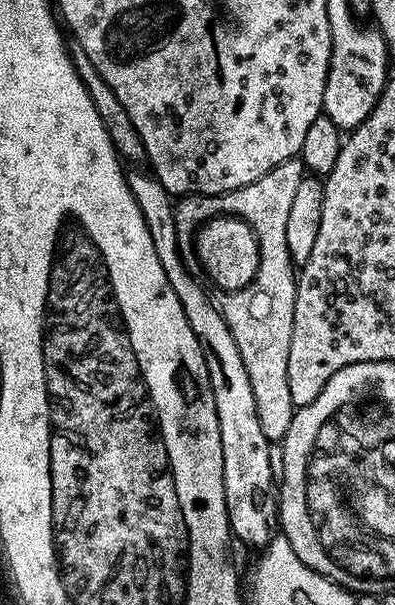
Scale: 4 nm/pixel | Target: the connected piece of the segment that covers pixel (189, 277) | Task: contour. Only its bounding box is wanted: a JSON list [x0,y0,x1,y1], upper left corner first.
[126,169,278,548]

